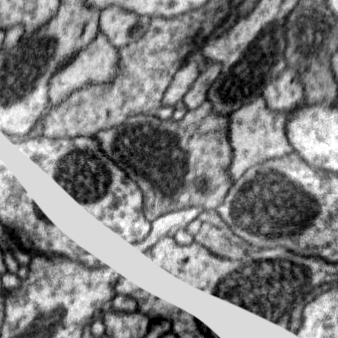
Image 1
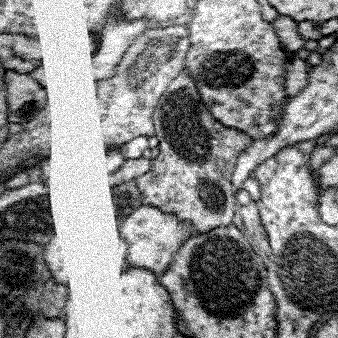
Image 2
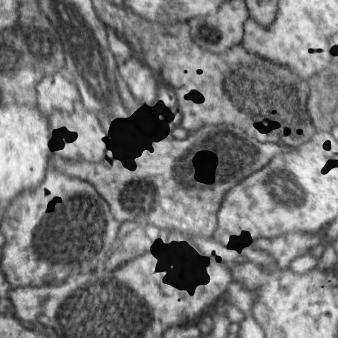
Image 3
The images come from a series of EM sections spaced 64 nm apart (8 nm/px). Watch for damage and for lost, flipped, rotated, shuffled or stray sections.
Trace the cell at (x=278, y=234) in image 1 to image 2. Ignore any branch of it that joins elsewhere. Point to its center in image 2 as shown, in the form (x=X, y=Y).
(x=219, y=288)

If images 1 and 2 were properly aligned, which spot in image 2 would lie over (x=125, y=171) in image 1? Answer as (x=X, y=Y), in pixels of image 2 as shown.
(x=202, y=106)

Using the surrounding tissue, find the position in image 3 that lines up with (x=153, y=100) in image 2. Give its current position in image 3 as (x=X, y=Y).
(x=228, y=121)

